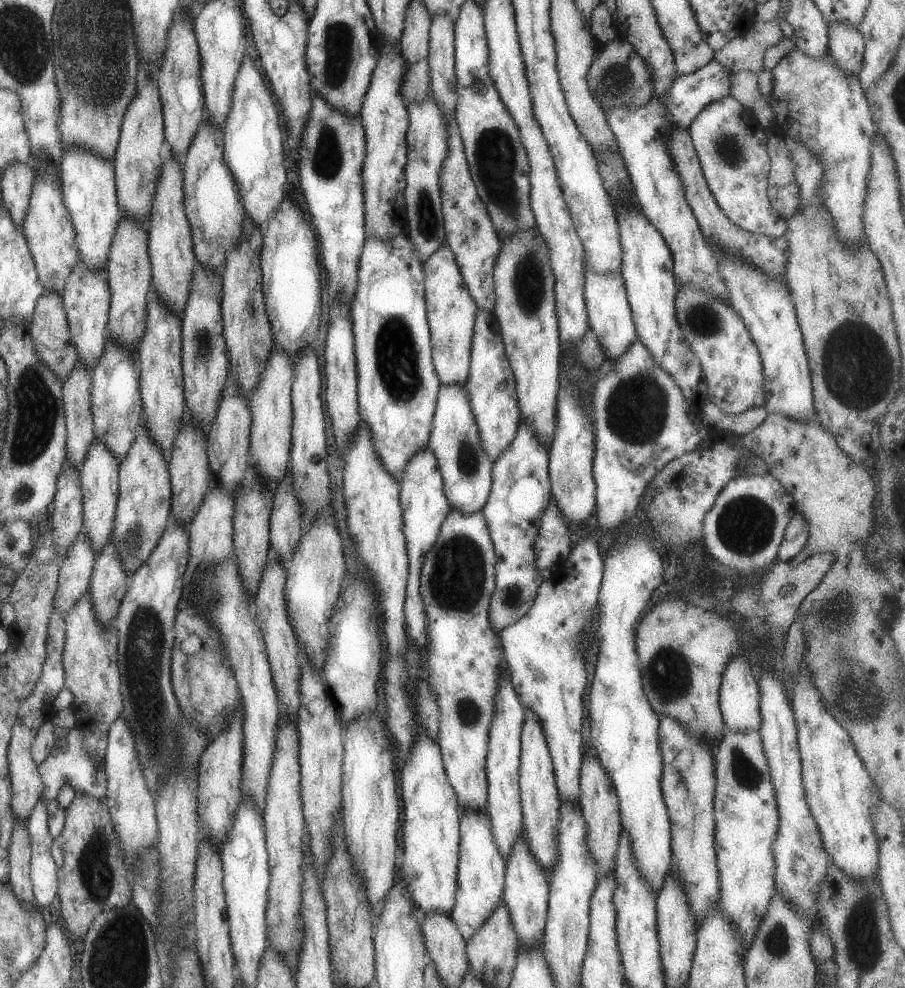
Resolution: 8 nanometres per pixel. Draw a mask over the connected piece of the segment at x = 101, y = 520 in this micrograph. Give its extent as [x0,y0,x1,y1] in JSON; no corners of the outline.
[79,439,118,556]

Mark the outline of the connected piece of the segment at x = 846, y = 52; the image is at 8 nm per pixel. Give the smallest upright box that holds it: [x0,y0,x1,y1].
[827,22,864,74]

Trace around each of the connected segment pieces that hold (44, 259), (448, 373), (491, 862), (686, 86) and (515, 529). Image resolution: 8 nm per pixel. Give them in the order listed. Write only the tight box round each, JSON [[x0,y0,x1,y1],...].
[[22,152,77,294],[422,244,476,384],[449,810,506,942],[604,59,731,306],[481,420,549,633]]

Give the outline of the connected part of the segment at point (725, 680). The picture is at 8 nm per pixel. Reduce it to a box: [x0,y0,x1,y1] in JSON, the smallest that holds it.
[718,656,759,732]

